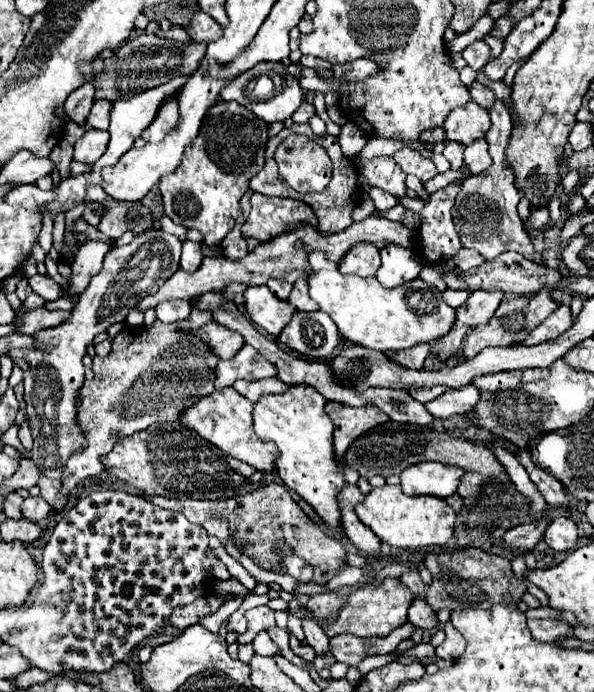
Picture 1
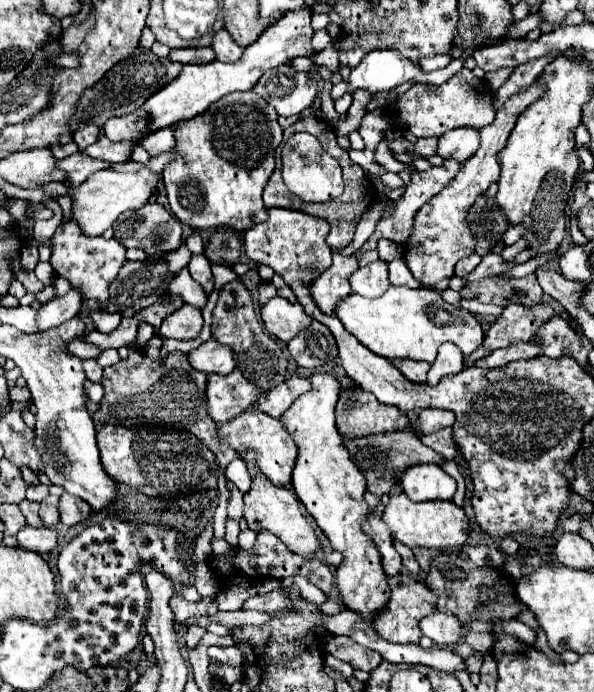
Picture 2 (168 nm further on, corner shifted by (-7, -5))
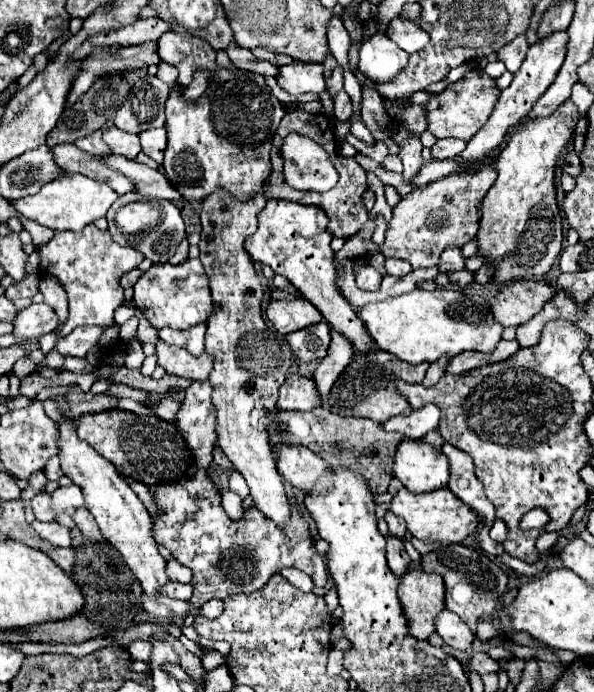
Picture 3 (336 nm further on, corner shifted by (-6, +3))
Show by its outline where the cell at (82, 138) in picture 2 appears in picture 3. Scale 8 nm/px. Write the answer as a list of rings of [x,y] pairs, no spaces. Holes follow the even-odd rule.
[[[102,130],[94,132],[92,136],[86,136],[86,138],[80,138],[76,140],[76,146],[94,154],[94,156],[110,156],[110,148],[108,144],[102,140]]]

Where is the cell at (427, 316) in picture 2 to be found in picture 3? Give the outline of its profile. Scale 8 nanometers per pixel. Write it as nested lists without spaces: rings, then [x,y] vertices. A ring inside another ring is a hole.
[[[416,288],[396,298],[366,304],[360,318],[380,350],[390,352],[408,364],[432,364],[442,356],[456,356],[466,350],[490,354],[502,338],[502,324],[492,318],[486,298],[466,290],[426,292]]]

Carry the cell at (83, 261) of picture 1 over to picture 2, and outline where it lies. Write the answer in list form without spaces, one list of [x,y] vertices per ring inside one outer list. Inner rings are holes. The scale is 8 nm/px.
[[[71,288],[65,296],[51,298],[37,314],[39,332],[51,330],[51,328],[71,320],[73,316],[77,316],[81,302],[83,302],[83,296],[79,296],[79,290],[75,290],[75,288]]]

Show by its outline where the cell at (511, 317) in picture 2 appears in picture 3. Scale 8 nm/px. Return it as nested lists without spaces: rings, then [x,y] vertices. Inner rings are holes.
[[[518,280],[504,286],[492,298],[494,320],[502,326],[522,326],[530,316],[536,316],[544,302],[556,294],[556,288],[538,280]]]

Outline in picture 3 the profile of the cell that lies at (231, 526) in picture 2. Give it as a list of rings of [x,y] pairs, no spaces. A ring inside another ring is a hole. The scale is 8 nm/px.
[[[232,472],[230,474],[230,480],[228,480],[228,484],[230,484],[230,488],[234,490],[234,492],[238,492],[242,498],[246,498],[248,496],[248,486],[246,486],[246,480],[242,480],[242,476],[240,476],[240,472]]]

